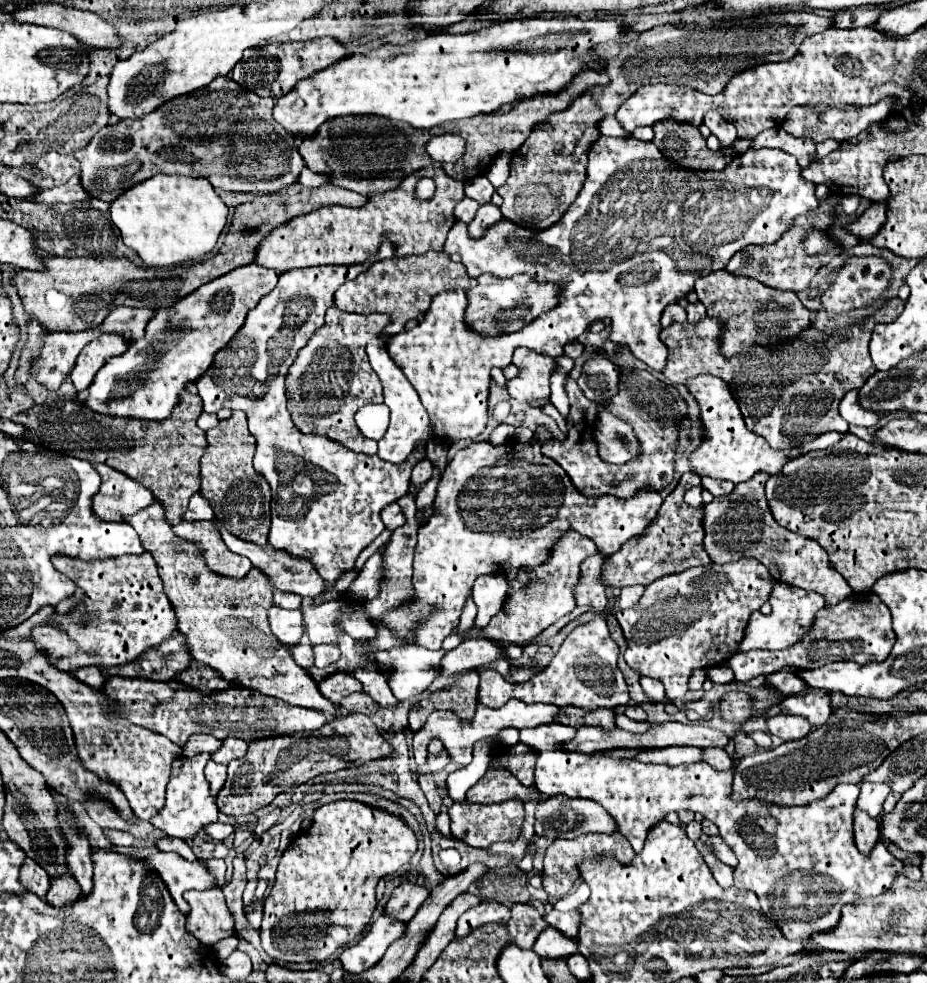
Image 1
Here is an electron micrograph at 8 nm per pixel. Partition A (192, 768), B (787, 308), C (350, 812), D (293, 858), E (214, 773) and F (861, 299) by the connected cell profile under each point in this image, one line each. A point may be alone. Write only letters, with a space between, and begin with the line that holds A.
A
B
C D
E
F

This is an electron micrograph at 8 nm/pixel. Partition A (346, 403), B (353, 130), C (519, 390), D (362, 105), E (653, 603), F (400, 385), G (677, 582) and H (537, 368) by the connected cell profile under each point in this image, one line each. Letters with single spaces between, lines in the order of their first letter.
A
B
C H
D
E G
F

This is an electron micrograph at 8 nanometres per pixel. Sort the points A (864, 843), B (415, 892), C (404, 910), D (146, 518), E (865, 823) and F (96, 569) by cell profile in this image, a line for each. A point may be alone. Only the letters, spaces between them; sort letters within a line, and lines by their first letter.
A E
B C
D
F

